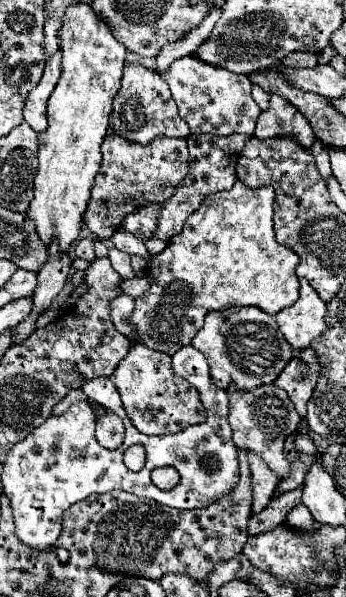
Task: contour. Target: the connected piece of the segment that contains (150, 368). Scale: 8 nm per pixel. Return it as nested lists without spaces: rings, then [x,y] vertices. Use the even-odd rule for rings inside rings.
[[[134,344],[110,380],[120,392],[130,422],[142,434],[174,434],[186,426],[202,424],[206,420],[206,410],[198,398],[198,390],[172,372],[170,358],[162,352]]]

